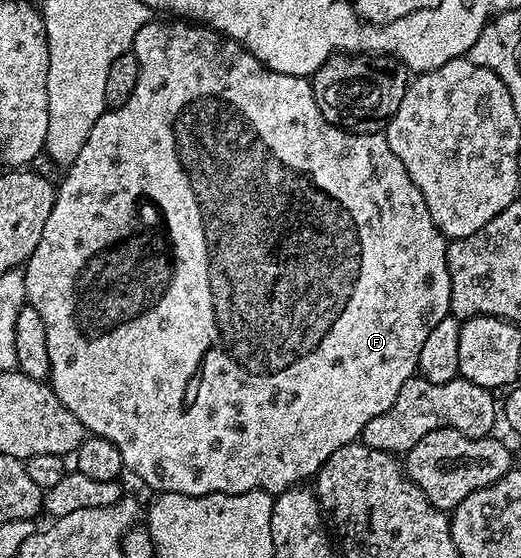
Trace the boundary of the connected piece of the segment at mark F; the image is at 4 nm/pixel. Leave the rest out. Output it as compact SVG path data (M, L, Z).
M171 21L175 23L146 23L135 35L133 54L139 62L137 73L137 89L133 89L133 97L125 101L125 105L112 107L104 111L101 117L89 129L89 137L85 141L81 153L77 153L77 161L66 168L63 180L58 180L53 209L49 213L49 221L45 221L45 229L41 229L41 241L37 241L37 249L27 259L22 268L25 281L27 303L37 313L41 313L41 321L45 321L45 337L49 345L49 365L51 373L49 386L57 393L61 405L81 421L84 432L99 435L105 441L113 441L121 453L121 461L128 472L132 471L147 487L152 487L155 493L185 493L186 495L212 495L225 493L249 493L250 491L268 491L274 497L290 487L302 484L318 475L323 463L337 449L356 442L362 436L365 425L373 421L393 401L397 401L397 393L401 393L401 385L409 381L419 370L421 348L429 333L441 325L443 319L451 315L451 286L449 285L449 265L447 264L448 238L437 229L429 209L425 205L425 197L421 197L421 189L413 185L413 177L405 173L405 165L401 165L397 153L389 149L386 134L352 133L341 127L334 127L317 109L315 94L310 82L302 75L286 75L277 73L266 67L260 59L253 57L238 43L227 35L215 31L212 27L200 25L194 21Z

